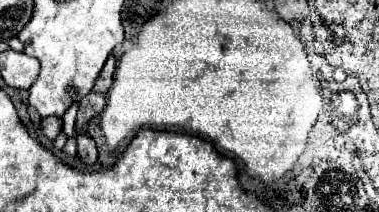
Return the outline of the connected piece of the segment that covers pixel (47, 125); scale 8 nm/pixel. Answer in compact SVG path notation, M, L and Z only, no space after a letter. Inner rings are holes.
M43 118L43 120L41 120L41 132L43 132L49 140L55 140L55 138L61 134L61 126L63 126L63 122L59 122L57 118Z

